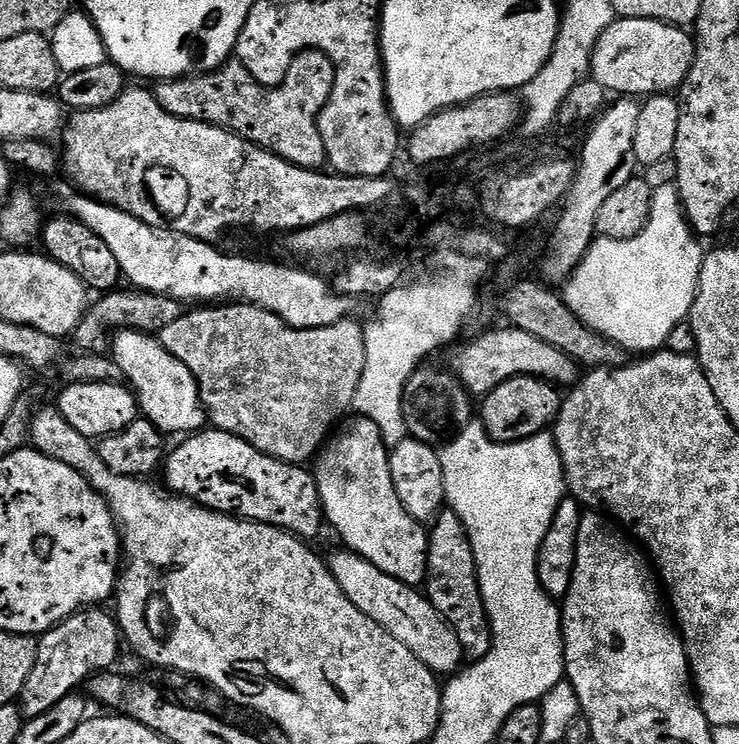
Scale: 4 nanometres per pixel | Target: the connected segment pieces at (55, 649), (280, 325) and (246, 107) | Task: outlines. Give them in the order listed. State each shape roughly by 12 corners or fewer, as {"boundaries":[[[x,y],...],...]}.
{"boundaries":[[[93,606],[39,637],[25,720],[113,667],[115,615]],[[247,302],[158,334],[211,427],[303,465],[355,405],[364,324]],[[307,48],[268,88],[235,58],[161,80],[162,110],[299,168],[328,164],[336,67]]]}

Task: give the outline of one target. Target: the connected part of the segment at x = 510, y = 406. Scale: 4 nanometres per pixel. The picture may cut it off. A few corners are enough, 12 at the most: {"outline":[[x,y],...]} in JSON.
{"outline":[[538,376],[502,382],[479,405],[497,444],[551,429],[562,392]]}

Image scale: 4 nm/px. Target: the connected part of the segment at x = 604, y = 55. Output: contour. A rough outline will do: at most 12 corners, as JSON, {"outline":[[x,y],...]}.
{"outline":[[616,18],[590,78],[620,98],[672,94],[696,41],[650,18]]}

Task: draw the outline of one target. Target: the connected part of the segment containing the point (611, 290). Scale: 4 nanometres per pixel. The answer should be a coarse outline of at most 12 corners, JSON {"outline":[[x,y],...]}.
{"outline":[[675,183],[563,285],[590,330],[651,354],[689,319],[706,255]]}

